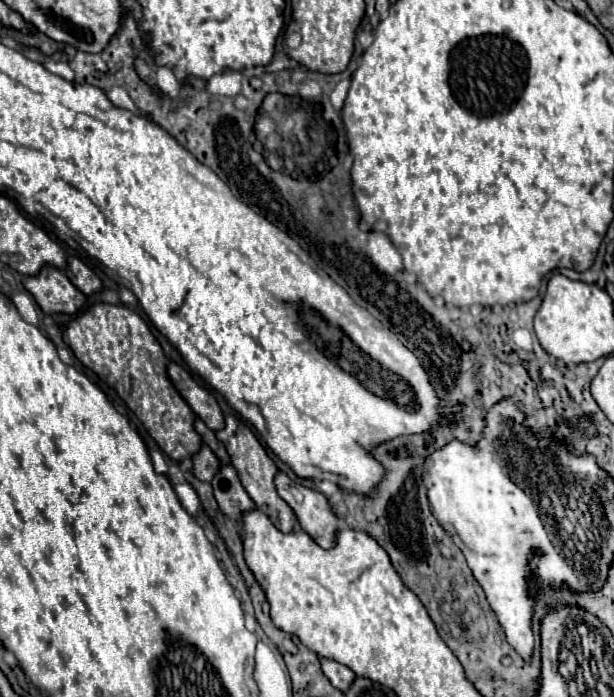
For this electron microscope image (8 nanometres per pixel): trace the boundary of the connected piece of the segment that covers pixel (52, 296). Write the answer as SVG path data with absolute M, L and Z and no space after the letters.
M50 265L42 267L36 277L26 279L24 285L44 313L74 315L86 303L86 295L78 291L62 271Z

